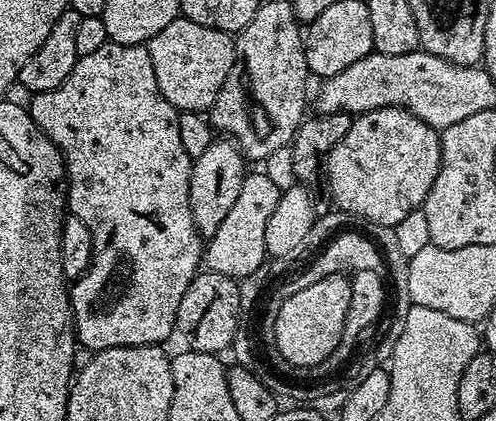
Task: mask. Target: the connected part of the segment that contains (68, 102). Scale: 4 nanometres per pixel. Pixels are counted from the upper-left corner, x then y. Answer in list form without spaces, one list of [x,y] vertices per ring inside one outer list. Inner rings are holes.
[[[107,42],[92,54],[79,56],[72,74],[56,86],[56,90],[35,92],[28,109],[31,118],[36,122],[38,131],[58,147],[62,161],[66,163],[66,198],[69,215],[80,218],[92,234],[94,257],[90,259],[90,269],[79,280],[69,285],[70,309],[74,312],[74,334],[77,343],[91,353],[108,350],[116,346],[144,346],[145,344],[165,345],[166,339],[176,332],[176,310],[180,310],[180,298],[184,290],[194,281],[204,260],[204,238],[196,230],[190,205],[190,166],[192,158],[184,154],[184,145],[180,143],[180,122],[178,109],[174,108],[160,94],[156,86],[156,70],[152,70],[150,49],[146,44],[112,44]]]

